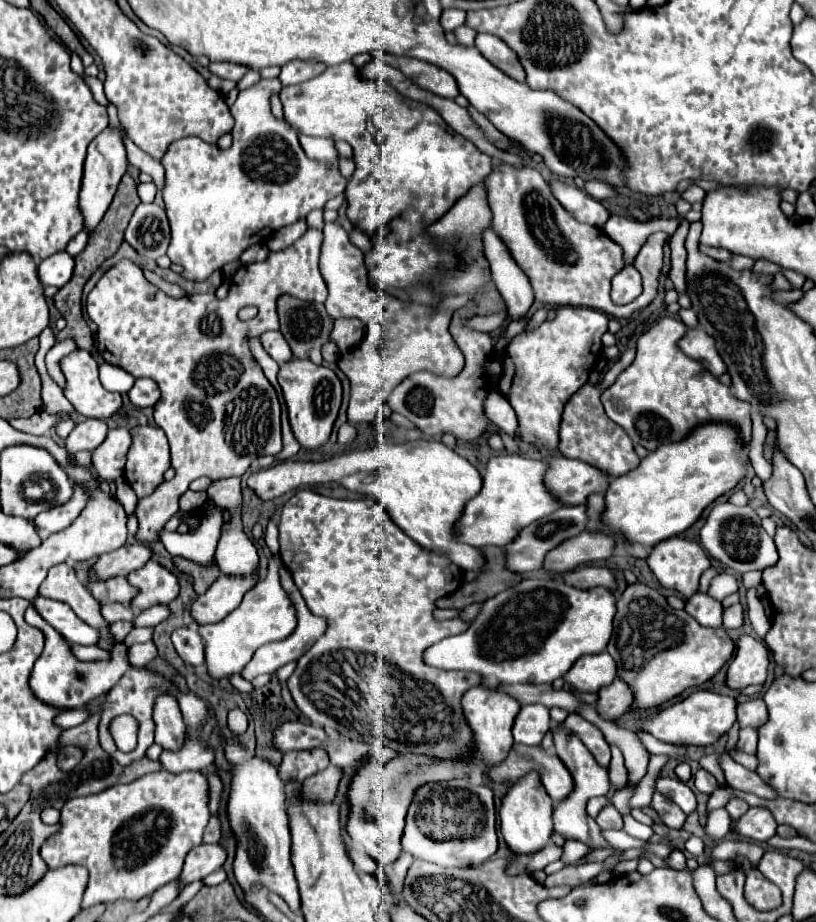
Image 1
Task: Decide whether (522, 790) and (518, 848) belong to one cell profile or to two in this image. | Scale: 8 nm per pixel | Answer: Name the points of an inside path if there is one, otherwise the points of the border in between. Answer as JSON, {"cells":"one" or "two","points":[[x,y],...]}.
{"cells":"one","points":[[511,822]]}

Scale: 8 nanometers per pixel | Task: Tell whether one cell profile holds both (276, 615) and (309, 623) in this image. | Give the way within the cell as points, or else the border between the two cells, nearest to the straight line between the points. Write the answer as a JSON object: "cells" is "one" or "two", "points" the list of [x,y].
{"cells":"two","points":[[241,673],[244,666],[254,657],[255,651],[259,647],[270,642],[284,640],[296,629],[297,612],[288,591],[282,586],[280,578]]}

